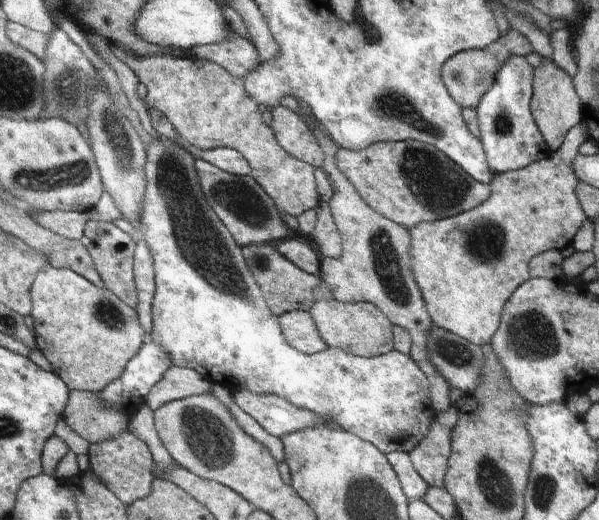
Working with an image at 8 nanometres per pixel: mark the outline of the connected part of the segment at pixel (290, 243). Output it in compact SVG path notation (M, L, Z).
M295 233L275 243L277 251L300 270L320 278L321 254L312 248L308 237Z

